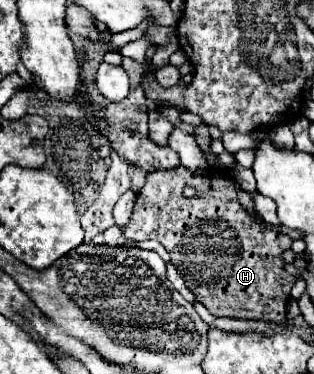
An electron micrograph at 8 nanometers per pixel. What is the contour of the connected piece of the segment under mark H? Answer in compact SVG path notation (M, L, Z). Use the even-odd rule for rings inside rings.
M182 166L174 170L150 172L142 192L136 198L132 220L124 230L128 240L158 240L164 248L170 250L170 260L186 278L188 288L202 302L210 314L242 318L242 320L262 320L262 322L286 322L286 304L290 300L292 282L296 276L284 270L284 250L292 248L292 238L282 234L278 226L266 224L256 212L250 214L238 202L240 184L230 176L230 170L210 166L208 174L192 174ZM184 186L202 186L202 198L184 198Z

